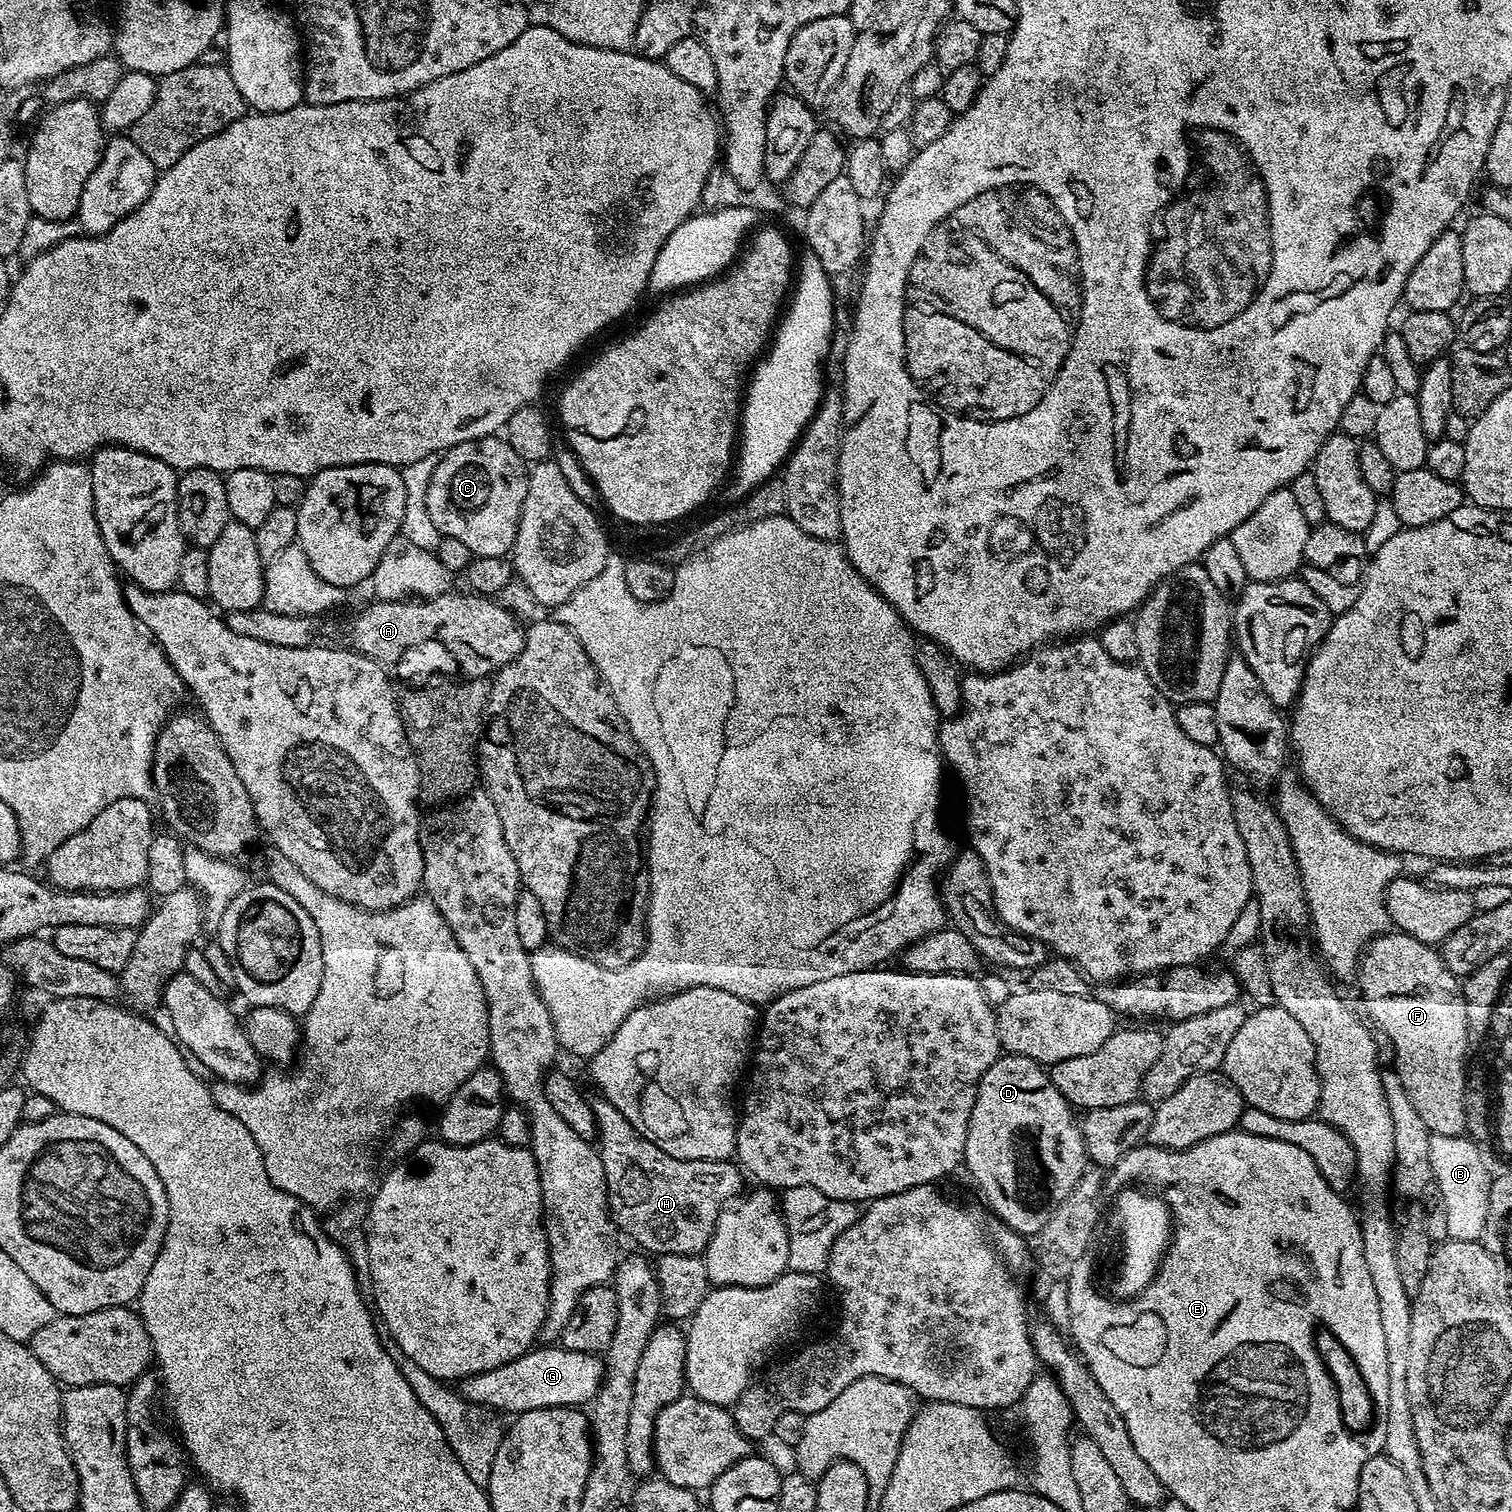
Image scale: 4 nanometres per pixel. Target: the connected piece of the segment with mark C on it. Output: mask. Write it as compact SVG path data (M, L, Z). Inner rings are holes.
M499 435L462 442L437 459L430 486L426 490L426 510L430 510L430 518L441 536L459 538L473 556L508 556L518 534L529 471L529 465L518 454L514 454L508 441Z

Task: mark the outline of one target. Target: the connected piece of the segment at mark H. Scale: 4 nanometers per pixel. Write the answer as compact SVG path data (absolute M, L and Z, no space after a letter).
M593 1099L592 1113L598 1129L598 1151L606 1174L608 1208L612 1211L617 1229L623 1235L625 1232L634 1243L641 1244L645 1253L656 1252L660 1256L694 1256L703 1253L714 1234L714 1226L720 1213L729 1202L735 1201L741 1195L740 1187L745 1180L741 1169L728 1160L683 1160L666 1154L647 1138L640 1136L638 1130L634 1130L634 1126L630 1126L630 1122L626 1122L626 1118L618 1114L618 1110L609 1100Z

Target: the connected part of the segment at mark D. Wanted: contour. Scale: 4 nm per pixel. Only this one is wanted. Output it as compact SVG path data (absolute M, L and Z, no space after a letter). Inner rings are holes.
M1001 1054L982 1074L976 1085L976 1101L966 1130L963 1167L984 1191L987 1207L1008 1228L1025 1238L1035 1237L1050 1222L1052 1212L1074 1190L1078 1178L1086 1171L1084 1139L1077 1113L1061 1092L1052 1085L1051 1075L1025 1056Z

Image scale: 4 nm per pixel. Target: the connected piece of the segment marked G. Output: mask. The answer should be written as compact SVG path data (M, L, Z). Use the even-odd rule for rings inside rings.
M536 1346L494 1370L459 1381L458 1391L472 1404L495 1408L500 1414L519 1414L543 1408L587 1405L595 1398L603 1380L604 1362L599 1355L566 1350L562 1346Z

